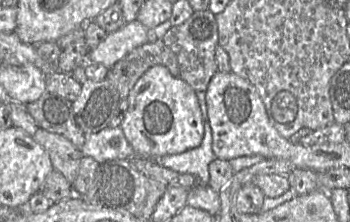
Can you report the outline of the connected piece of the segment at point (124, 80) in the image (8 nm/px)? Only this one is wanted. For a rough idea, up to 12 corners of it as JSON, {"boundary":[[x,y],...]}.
{"boundary":[[161,39],[134,48],[106,80],[127,99],[153,66],[179,77],[176,55]]}

